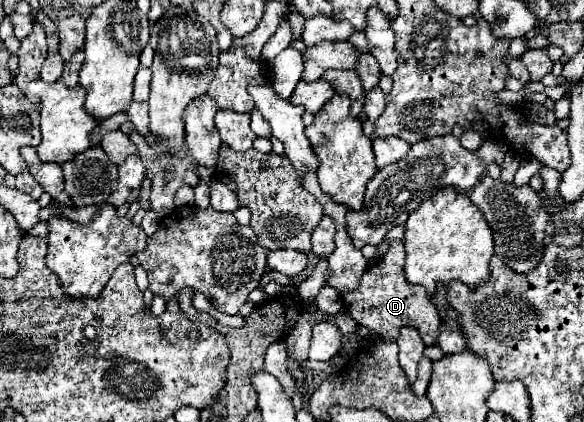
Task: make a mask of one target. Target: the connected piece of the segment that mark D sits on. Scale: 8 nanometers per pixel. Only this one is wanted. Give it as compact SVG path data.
M402 239L390 241L388 253L372 267L364 271L356 289L340 293L344 301L344 309L352 315L352 319L366 327L370 333L376 333L384 339L394 341L400 333L400 327L414 327L424 345L436 345L440 331L440 313L434 303L428 299L428 293L420 285L412 285L404 277L404 243Z

